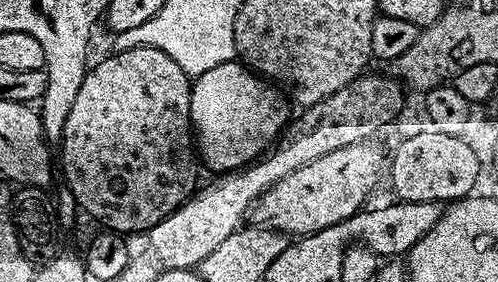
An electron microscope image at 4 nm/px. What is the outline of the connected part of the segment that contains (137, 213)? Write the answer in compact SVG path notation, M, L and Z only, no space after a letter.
M130 47L127 51L111 53L108 59L103 59L99 64L92 66L83 78L81 89L73 101L73 109L69 109L69 121L65 121L65 129L61 146L63 146L63 175L67 178L66 190L70 191L76 204L83 207L95 219L103 222L104 228L120 233L127 231L143 231L154 228L155 224L163 220L166 215L177 210L183 203L191 198L196 190L195 184L195 159L197 163L197 151L193 146L193 128L191 126L191 84L192 80L161 49L156 47Z

